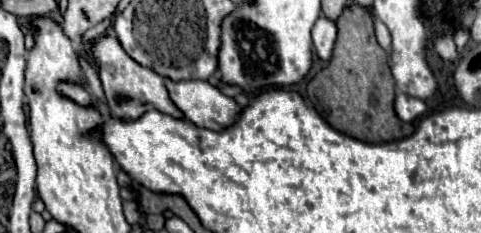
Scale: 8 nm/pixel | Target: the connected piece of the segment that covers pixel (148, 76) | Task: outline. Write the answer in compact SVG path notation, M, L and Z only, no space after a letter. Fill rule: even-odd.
M115 35L97 37L95 43L91 45L91 57L97 63L97 71L99 71L99 79L101 79L105 97L107 97L109 107L115 115L131 121L131 119L137 119L147 109L157 109L157 111L163 111L163 113L173 115L173 117L183 117L183 113L171 103L167 89L163 85L163 79L153 69L141 67L137 61L133 61L125 53L125 49L119 45L119 39ZM115 97L125 97L125 101L121 105L117 105Z

